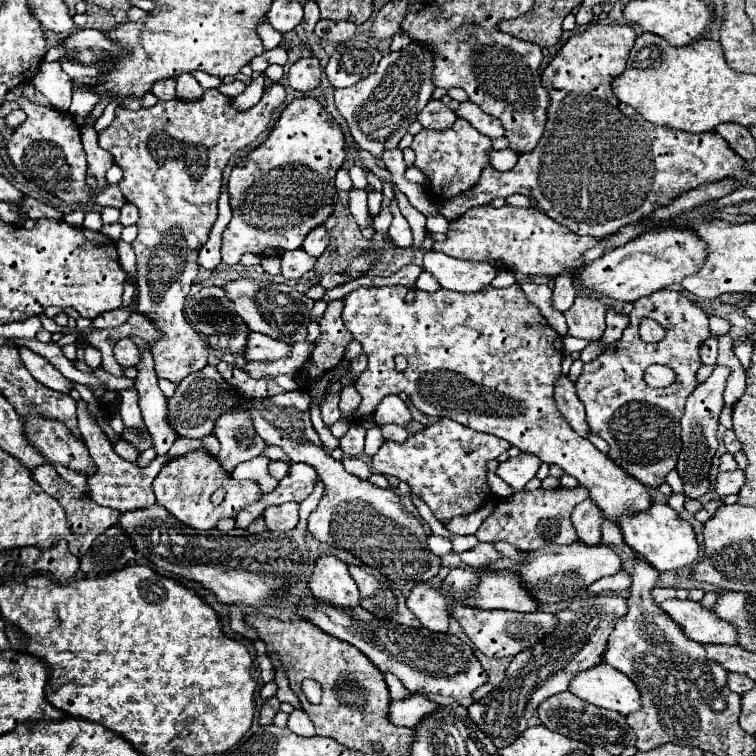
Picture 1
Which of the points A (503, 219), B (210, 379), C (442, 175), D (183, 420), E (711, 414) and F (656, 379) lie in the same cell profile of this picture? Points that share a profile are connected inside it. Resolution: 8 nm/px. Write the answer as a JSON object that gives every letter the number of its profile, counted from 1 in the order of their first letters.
{"A":1,"B":2,"C":3,"D":2,"E":4,"F":5}

